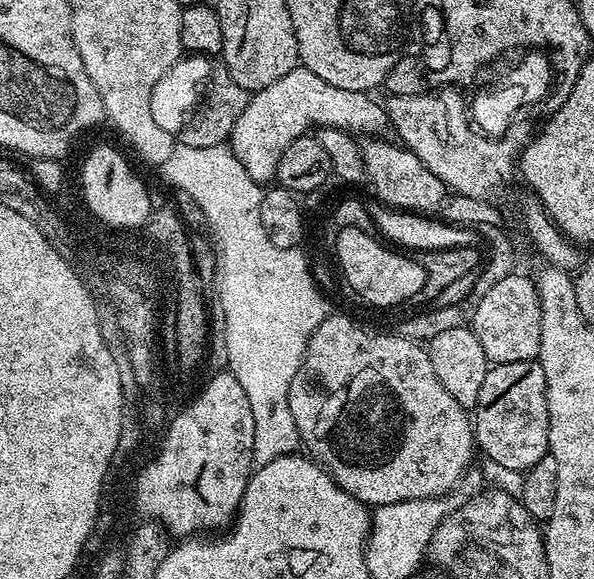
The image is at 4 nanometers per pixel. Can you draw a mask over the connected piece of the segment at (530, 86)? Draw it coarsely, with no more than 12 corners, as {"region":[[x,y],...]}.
{"region":[[545,52],[498,69],[474,93],[472,121],[502,135],[550,89]]}

